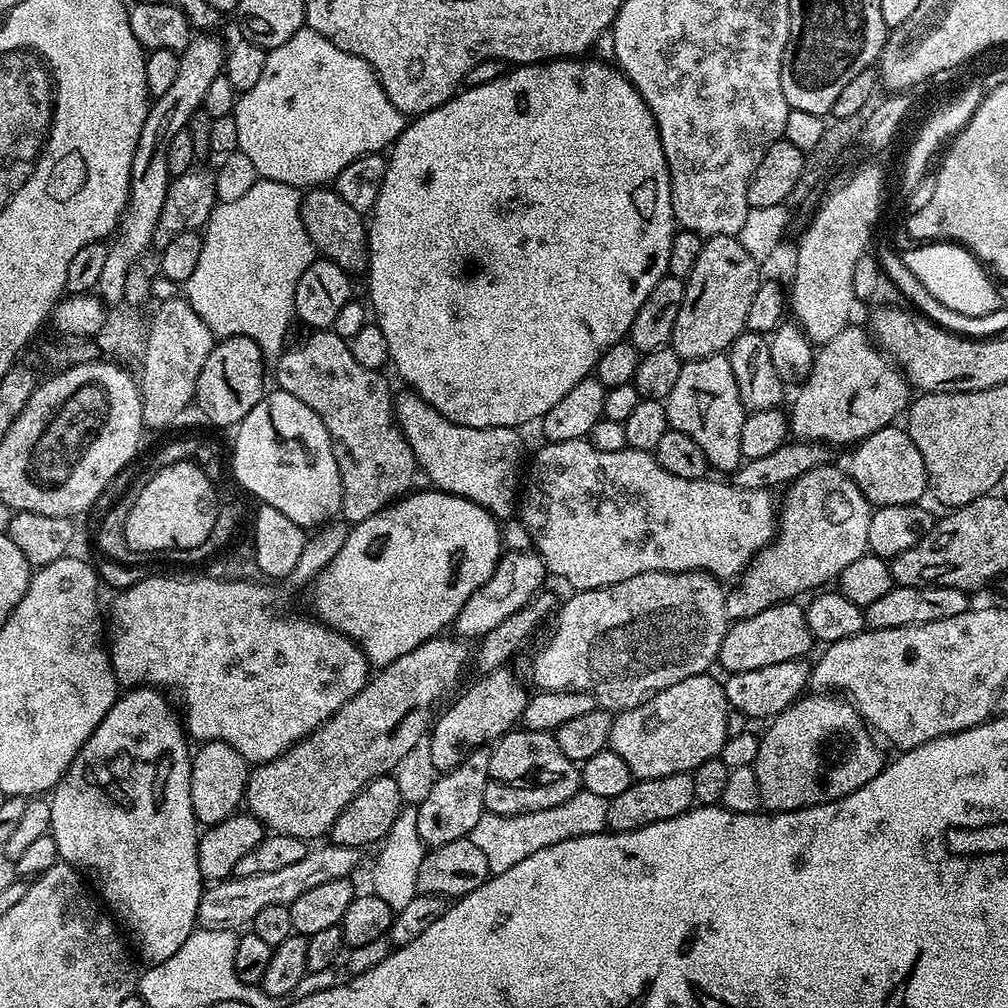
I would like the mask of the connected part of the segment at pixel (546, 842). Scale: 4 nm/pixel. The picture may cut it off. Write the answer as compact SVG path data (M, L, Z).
M581 790L566 798L566 802L558 802L558 806L550 806L546 810L534 810L513 816L485 811L474 825L470 839L474 846L478 846L478 850L482 850L492 876L506 874L506 870L510 870L510 866L518 866L522 858L530 858L530 854L538 854L538 850L546 850L546 846L554 846L554 842L566 842L566 838L578 838L605 831L608 828L608 801L598 794Z

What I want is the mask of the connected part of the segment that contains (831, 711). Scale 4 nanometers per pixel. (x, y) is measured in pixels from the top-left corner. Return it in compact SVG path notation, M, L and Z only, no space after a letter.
M805 694L786 710L771 717L767 725L769 728L760 736L754 767L760 803L767 811L797 812L800 808L813 808L815 804L841 800L846 794L854 794L854 790L866 786L866 782L873 780L885 766L886 757L876 745L877 737L870 731L869 725L865 724L856 705L840 694L816 695L820 696Z

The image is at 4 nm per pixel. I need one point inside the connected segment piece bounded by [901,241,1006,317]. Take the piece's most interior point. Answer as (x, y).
(950, 272)

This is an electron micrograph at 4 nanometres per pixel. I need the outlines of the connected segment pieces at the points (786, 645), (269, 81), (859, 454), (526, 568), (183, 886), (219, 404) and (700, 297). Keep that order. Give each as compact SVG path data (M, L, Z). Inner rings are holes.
M781 602L771 608L762 610L745 620L729 623L728 633L722 638L722 646L718 657L719 667L725 668L725 673L745 672L746 670L762 670L762 666L774 666L774 662L788 662L807 657L808 651L814 647L810 634L810 626L806 626L806 614L801 605L796 602Z
M307 26L299 28L294 34L294 38L289 38L287 42L282 42L282 46L268 52L266 66L262 69L262 74L259 76L257 84L254 85L254 90L237 95L234 115L238 122L238 149L254 162L258 176L266 180L282 182L297 190L311 190L331 185L335 181L336 175L342 170L346 170L346 166L350 166L350 162L354 162L358 157L380 154L391 149L406 127L405 113L399 112L390 102L390 98L386 98L386 90L381 86L376 71L362 57L334 46L334 42L322 38L322 34L318 34L313 28Z
M889 426L870 434L851 449L852 461L846 464L846 471L852 481L862 490L868 503L882 506L902 506L923 501L928 492L928 475L918 454L918 446L908 437L903 427Z
M505 551L501 555L494 574L478 590L474 590L474 594L470 594L470 598L466 598L462 610L457 614L454 621L457 637L483 638L490 630L494 630L494 626L506 622L506 618L510 618L510 614L522 610L522 606L526 606L526 602L530 602L532 595L545 587L545 566L535 551L527 551Z
M155 686L129 688L123 694L117 695L114 706L108 711L106 718L102 718L102 722L98 722L94 734L90 734L90 738L82 746L82 750L78 750L74 762L70 762L63 778L56 783L50 793L50 822L52 823L50 835L56 844L57 857L85 877L92 876L93 882L100 887L101 897L99 896L99 899L107 905L111 915L119 921L122 928L122 923L124 923L123 931L126 936L126 931L128 931L127 939L130 941L131 947L135 951L136 948L140 951L141 958L145 960L143 963L148 966L166 962L166 958L170 958L170 954L174 954L178 950L178 946L182 946L182 942L186 942L186 938L197 927L196 911L202 891L202 877L196 854L198 821L190 802L190 770L192 769L190 748L188 752L190 740L186 735L181 713L177 709L175 712L168 705L168 700L164 696L167 695Z
M245 336L223 337L219 342L213 343L206 358L206 366L202 366L202 374L198 374L195 407L200 407L205 418L220 428L239 426L246 414L250 414L250 410L254 410L254 406L258 406L266 394L264 367L266 361L258 342Z
M714 235L704 240L702 253L685 279L682 307L669 340L681 361L721 355L745 331L746 315L762 279L758 266L737 236Z

